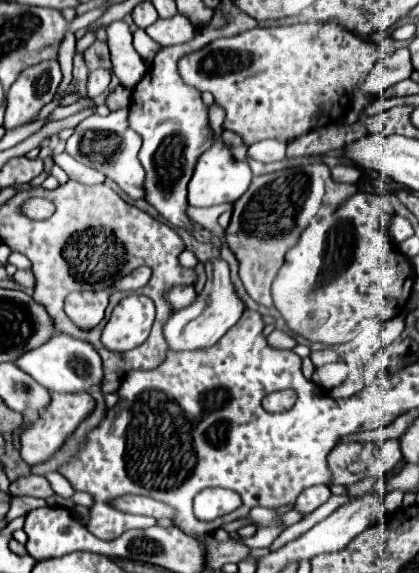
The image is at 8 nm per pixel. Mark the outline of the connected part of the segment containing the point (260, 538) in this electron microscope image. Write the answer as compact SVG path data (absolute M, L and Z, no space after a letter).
M258 529L256 535L252 535L252 537L240 537L236 541L240 545L246 545L248 549L252 549L252 547L270 547L272 541L280 535L280 531L282 529Z

